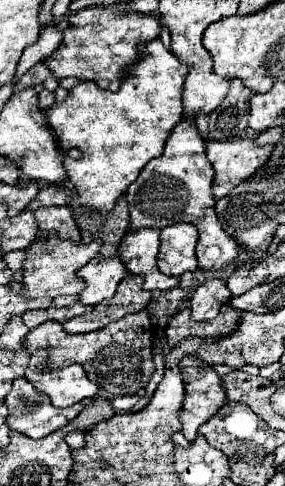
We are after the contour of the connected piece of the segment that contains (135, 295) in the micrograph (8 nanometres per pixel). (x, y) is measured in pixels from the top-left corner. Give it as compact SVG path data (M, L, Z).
M126 275L112 299L94 305L90 313L74 317L66 321L62 327L66 333L98 331L132 311L142 311L150 303L150 297L152 293L142 287L142 275Z

